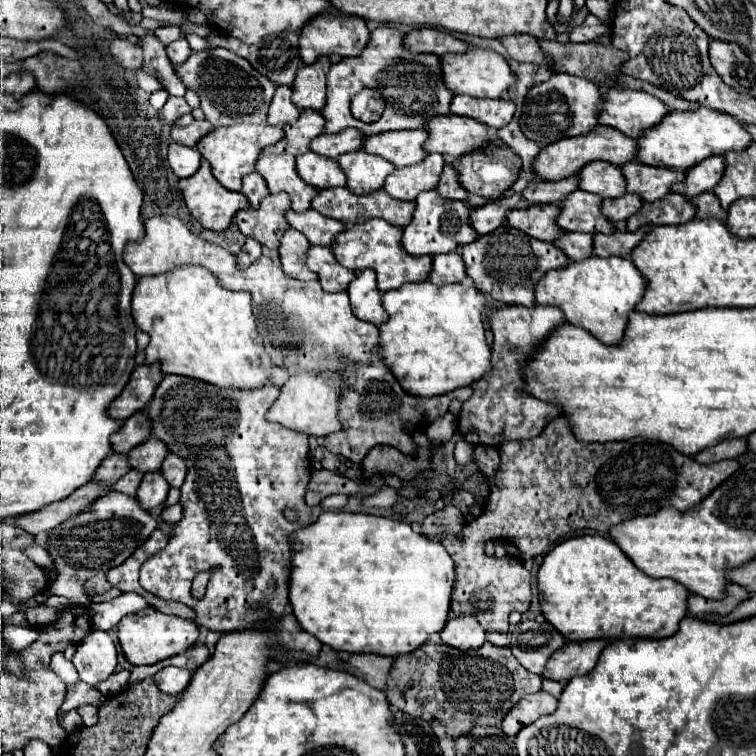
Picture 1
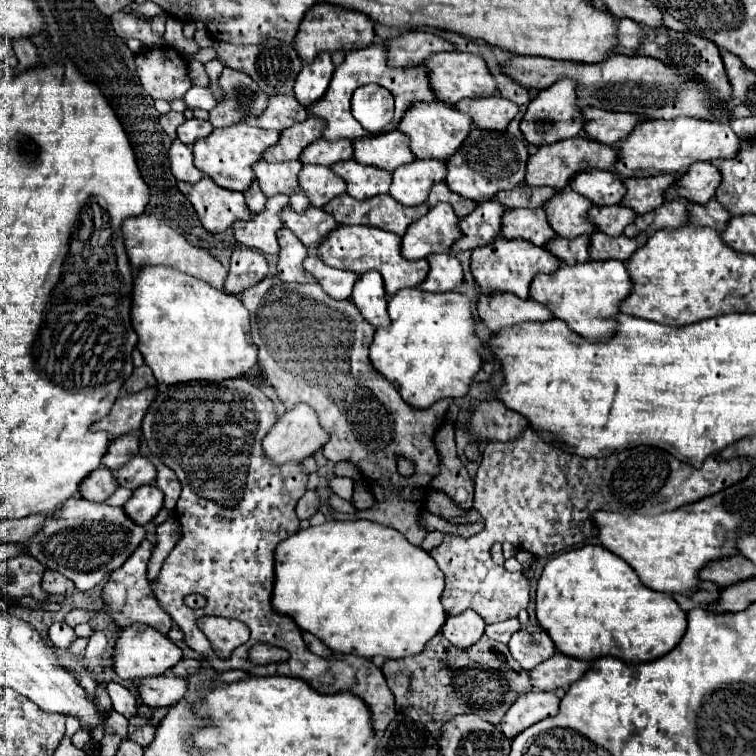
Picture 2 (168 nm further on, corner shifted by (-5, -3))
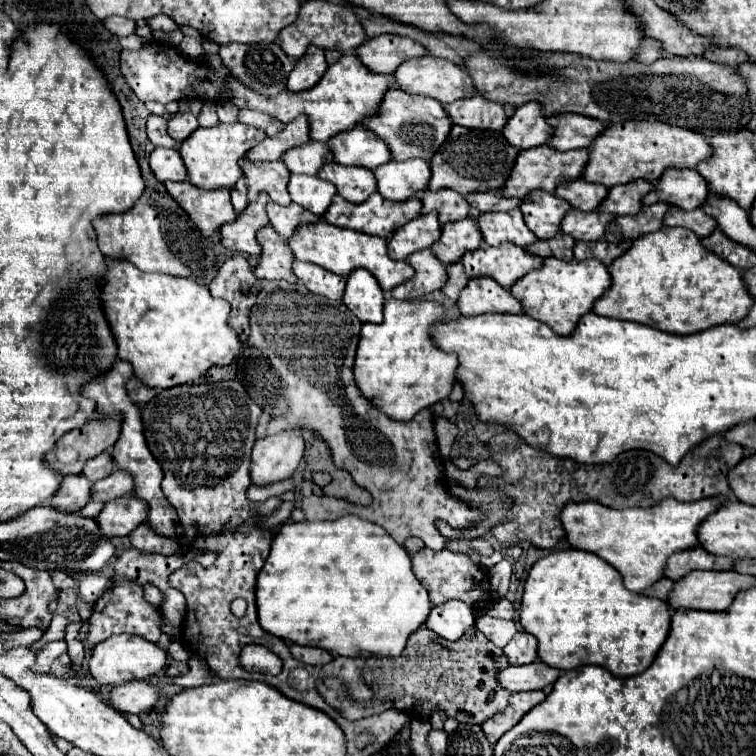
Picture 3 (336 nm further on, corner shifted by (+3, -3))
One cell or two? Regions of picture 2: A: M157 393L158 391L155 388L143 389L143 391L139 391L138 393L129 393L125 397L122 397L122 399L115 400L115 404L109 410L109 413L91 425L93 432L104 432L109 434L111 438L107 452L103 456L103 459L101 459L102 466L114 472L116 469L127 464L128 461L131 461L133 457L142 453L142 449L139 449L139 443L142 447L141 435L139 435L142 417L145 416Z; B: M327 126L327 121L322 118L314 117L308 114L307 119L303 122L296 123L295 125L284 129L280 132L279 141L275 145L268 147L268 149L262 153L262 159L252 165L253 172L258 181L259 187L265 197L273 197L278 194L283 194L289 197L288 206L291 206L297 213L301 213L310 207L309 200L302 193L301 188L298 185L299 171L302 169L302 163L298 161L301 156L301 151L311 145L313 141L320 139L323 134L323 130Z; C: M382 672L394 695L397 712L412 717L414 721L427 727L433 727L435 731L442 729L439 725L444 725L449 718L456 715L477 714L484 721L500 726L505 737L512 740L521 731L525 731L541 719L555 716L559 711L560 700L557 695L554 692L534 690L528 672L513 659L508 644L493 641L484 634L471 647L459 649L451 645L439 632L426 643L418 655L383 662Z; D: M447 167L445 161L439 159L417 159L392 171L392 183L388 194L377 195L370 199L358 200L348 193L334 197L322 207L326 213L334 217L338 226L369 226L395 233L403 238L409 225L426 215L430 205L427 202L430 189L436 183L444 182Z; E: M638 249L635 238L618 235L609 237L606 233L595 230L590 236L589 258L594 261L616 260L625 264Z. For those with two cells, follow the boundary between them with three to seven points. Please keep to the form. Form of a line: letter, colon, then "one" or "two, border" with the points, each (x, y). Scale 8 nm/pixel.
A: two, border (138, 433), (123, 434), (111, 440)
B: two, border (262, 159), (269, 162), (297, 160)
C: two, border (533, 690), (521, 694), (504, 712), (498, 724)
D: two, border (387, 194), (390, 194), (401, 204), (413, 205), (426, 202)
E: one

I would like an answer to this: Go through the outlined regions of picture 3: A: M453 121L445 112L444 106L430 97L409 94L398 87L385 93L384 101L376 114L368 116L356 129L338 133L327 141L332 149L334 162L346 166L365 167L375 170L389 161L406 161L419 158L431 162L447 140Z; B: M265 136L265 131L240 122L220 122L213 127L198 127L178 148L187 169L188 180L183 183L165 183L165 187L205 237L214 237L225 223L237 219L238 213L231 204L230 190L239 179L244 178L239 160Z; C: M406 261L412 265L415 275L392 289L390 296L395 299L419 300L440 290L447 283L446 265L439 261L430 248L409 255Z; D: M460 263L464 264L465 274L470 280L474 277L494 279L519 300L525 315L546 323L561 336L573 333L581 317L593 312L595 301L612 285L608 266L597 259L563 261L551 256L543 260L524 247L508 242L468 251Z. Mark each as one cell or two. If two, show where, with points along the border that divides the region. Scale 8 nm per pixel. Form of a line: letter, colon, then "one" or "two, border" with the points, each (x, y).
A: two, border (361, 125), (374, 132), (388, 146), (394, 159)
B: two, border (187, 180), (203, 188), (226, 187), (230, 189)
C: one
D: two, border (543, 260), (539, 268), (526, 272), (510, 289)

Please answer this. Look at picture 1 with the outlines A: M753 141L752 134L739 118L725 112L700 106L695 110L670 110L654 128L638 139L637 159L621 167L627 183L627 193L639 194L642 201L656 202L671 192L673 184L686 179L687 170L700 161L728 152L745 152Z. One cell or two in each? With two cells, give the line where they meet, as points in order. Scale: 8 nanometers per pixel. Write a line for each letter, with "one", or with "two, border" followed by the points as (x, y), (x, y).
A: two, border (637, 158), (644, 163), (682, 169), (686, 172)

